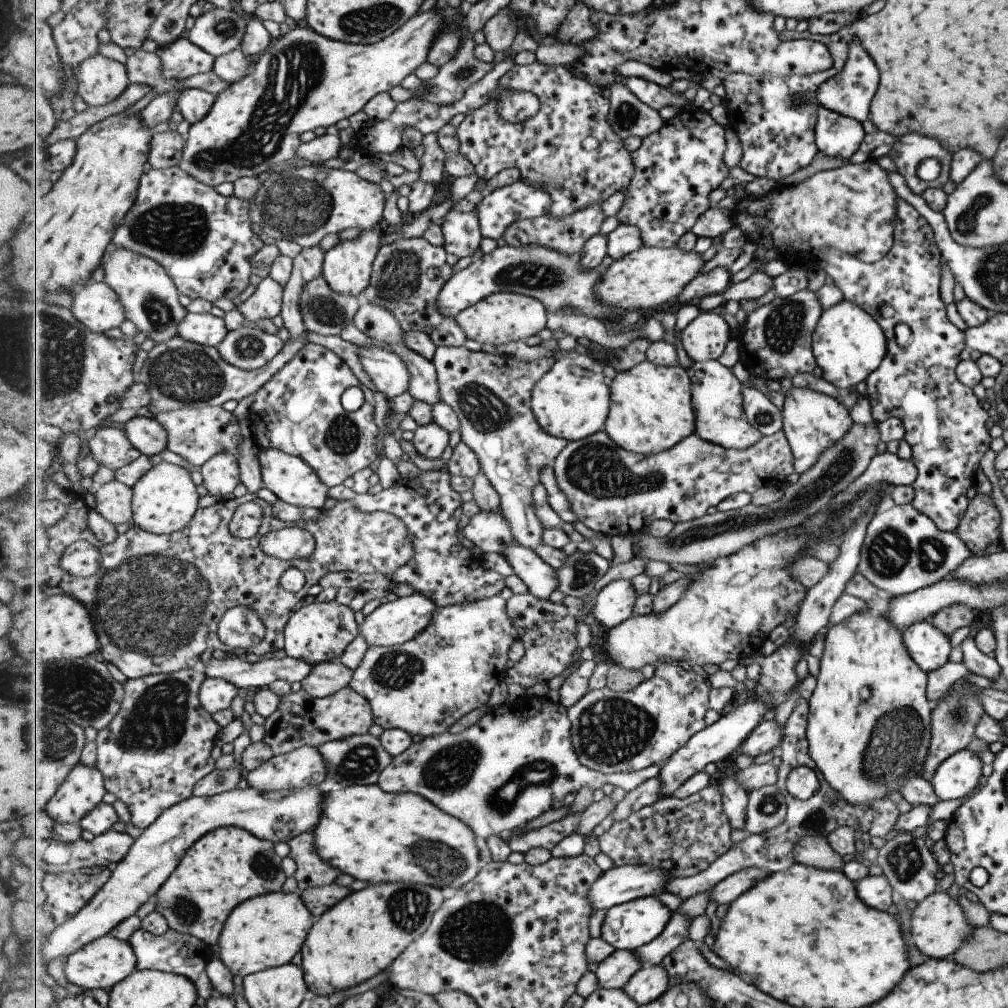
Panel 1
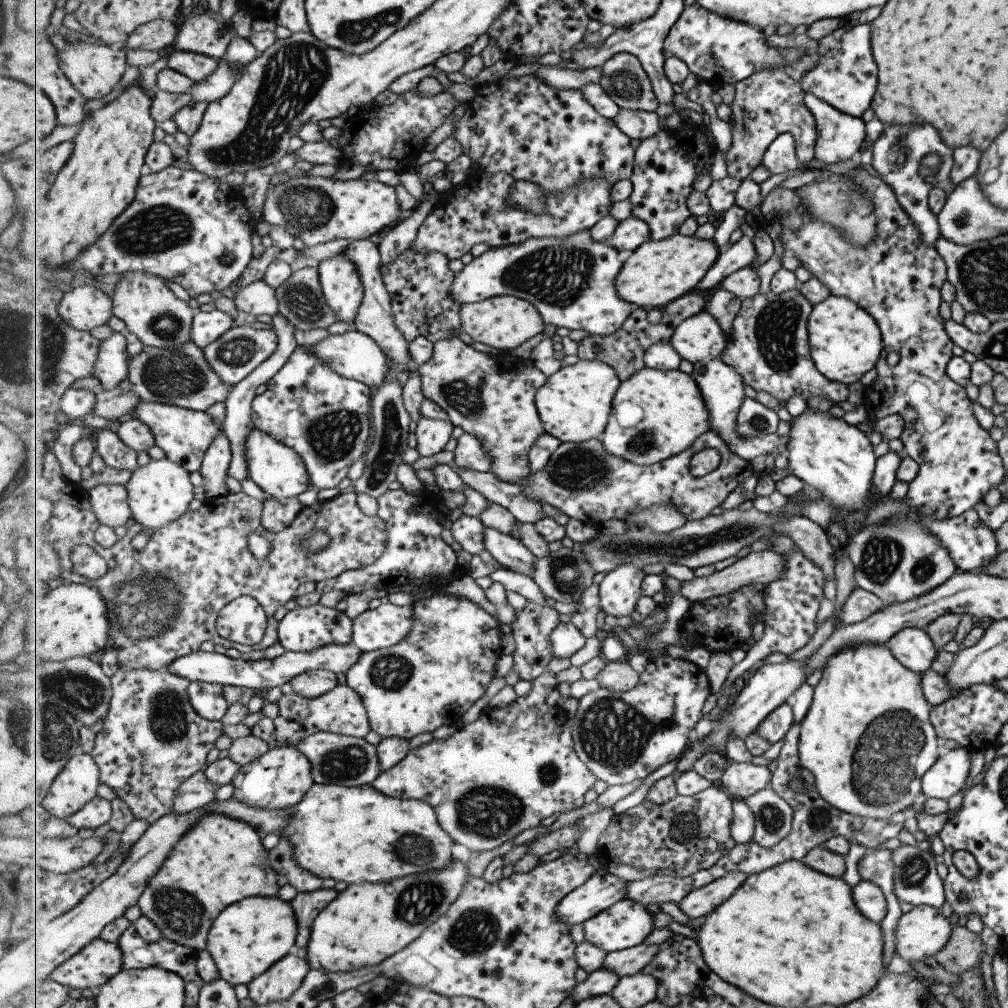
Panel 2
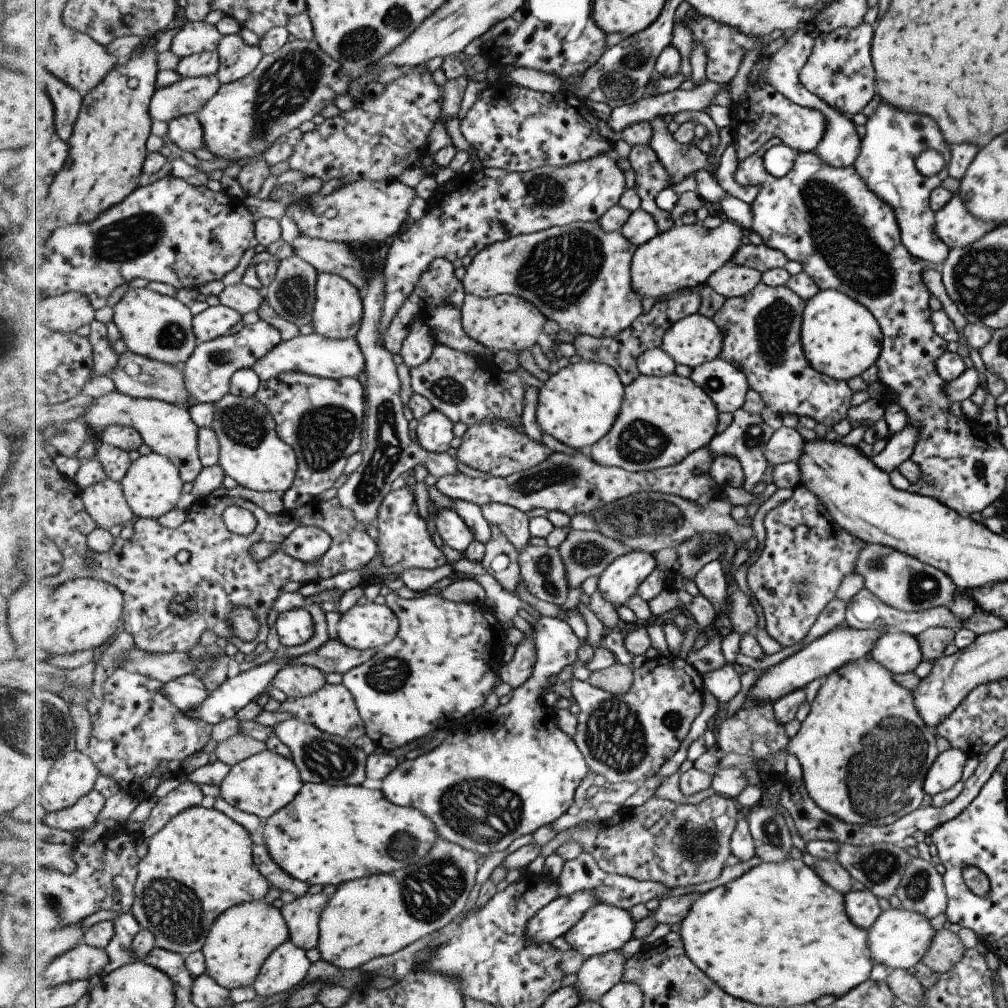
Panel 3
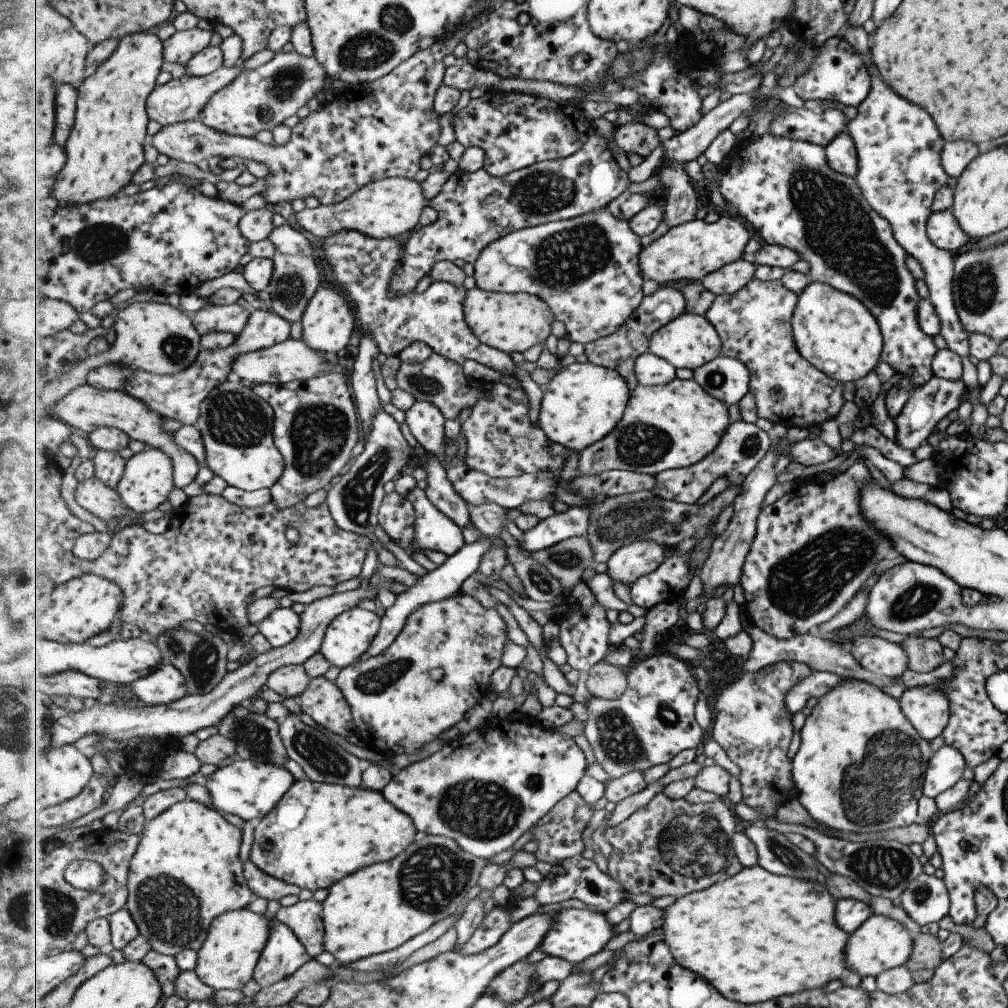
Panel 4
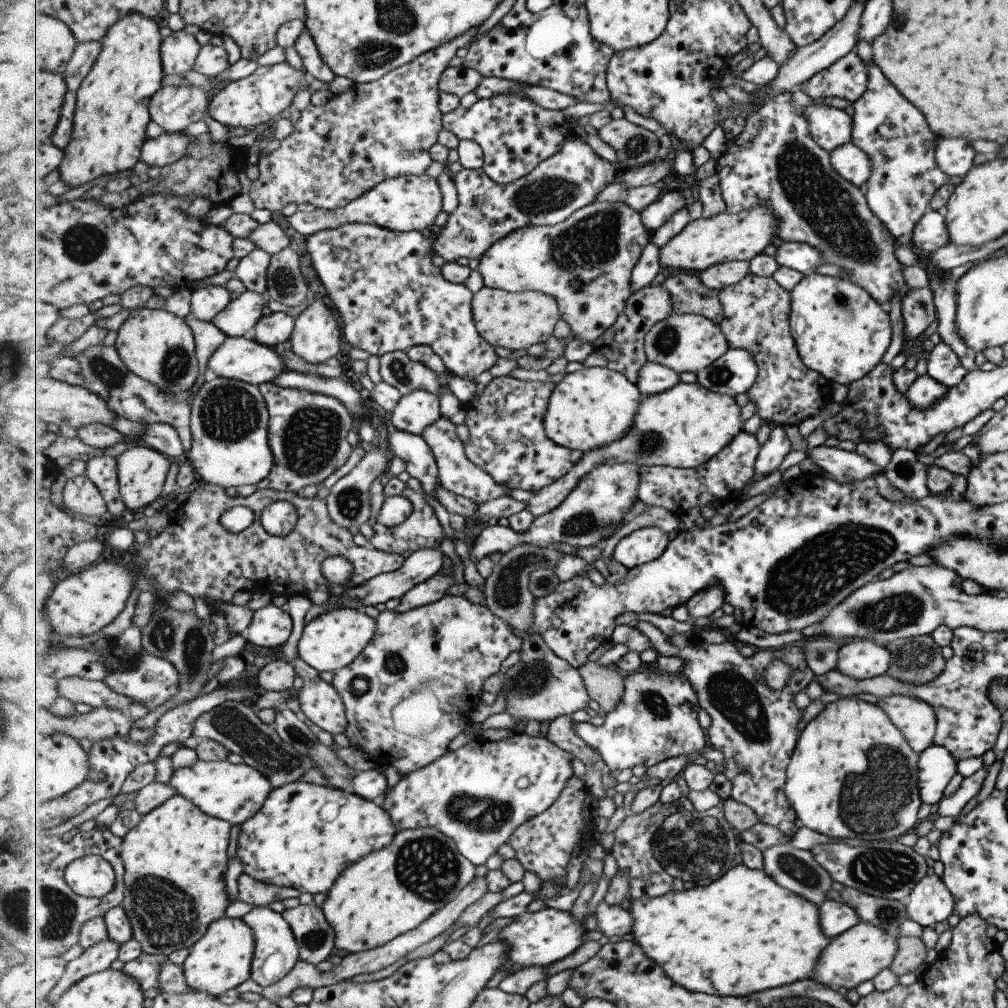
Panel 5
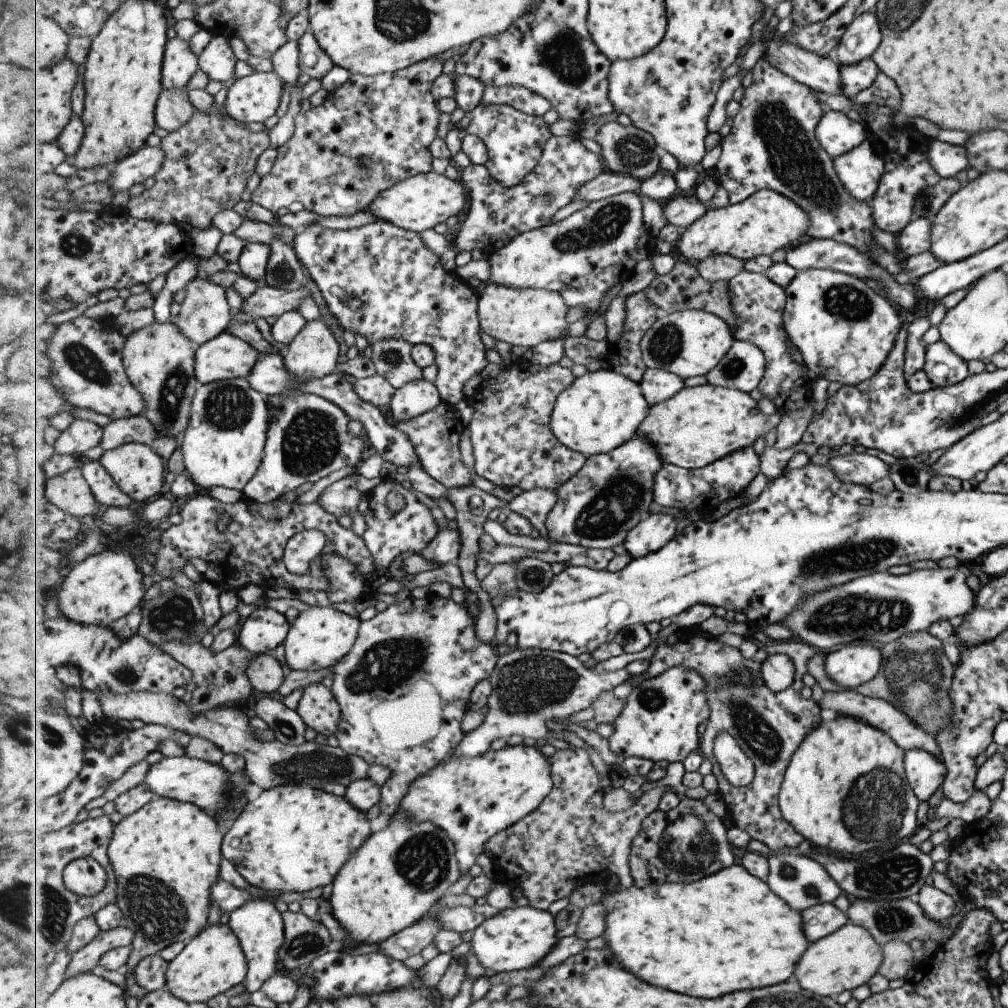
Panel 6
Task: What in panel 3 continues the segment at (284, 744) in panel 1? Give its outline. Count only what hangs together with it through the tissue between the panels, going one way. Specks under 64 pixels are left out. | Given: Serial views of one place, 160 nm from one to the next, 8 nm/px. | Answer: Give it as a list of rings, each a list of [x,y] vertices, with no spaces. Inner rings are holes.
[[[343,682],[338,685],[327,683],[315,695],[308,697],[288,697],[282,702],[282,710],[294,715],[297,720],[313,724],[332,735],[339,735],[343,738],[354,740],[366,734],[365,721],[361,716],[356,698]]]

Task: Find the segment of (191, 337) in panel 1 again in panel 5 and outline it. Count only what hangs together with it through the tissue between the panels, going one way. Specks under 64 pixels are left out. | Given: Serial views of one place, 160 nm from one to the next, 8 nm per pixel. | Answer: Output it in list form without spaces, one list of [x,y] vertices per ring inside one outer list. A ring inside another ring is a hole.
[[[252,291],[239,295],[219,316],[215,316],[213,323],[228,337],[251,335],[263,318],[263,308],[268,306],[264,297]]]

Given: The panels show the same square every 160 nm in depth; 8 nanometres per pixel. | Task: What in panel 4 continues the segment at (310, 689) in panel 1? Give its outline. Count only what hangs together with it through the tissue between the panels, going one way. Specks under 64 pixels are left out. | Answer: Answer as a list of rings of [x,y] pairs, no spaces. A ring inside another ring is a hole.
[[[302,665],[286,666],[277,669],[267,681],[267,688],[284,698],[299,698],[310,687],[313,678],[305,672]]]

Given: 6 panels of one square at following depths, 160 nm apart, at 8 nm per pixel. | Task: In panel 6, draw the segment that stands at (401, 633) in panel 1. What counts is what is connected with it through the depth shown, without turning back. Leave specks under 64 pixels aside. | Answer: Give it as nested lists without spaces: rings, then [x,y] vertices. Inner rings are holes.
[[[311,607],[299,612],[285,640],[285,661],[296,671],[317,672],[333,668],[356,646],[362,621],[331,607]]]

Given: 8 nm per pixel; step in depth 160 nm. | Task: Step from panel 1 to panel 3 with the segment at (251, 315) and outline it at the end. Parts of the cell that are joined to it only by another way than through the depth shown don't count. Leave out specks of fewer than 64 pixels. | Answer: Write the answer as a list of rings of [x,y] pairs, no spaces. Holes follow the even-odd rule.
[[[241,281],[237,284],[227,284],[220,292],[219,299],[221,304],[237,310],[241,314],[247,314],[253,310],[256,312],[261,308],[264,300],[267,302],[267,296],[263,297],[257,288],[251,288]]]

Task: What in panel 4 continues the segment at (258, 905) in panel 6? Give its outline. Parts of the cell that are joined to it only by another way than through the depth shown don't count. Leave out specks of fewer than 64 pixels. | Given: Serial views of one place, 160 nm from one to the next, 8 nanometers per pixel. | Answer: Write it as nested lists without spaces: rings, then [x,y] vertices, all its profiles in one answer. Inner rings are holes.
[[[272,918],[272,934],[257,965],[254,980],[261,988],[272,987],[297,974],[311,960],[308,949],[292,928]]]

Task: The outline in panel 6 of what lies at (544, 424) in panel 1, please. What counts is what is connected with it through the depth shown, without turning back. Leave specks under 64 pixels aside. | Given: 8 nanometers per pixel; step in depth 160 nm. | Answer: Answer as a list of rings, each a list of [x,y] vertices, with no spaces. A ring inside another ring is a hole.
[[[610,367],[577,377],[559,395],[551,425],[561,444],[592,457],[611,452],[637,436],[650,408],[640,383]]]

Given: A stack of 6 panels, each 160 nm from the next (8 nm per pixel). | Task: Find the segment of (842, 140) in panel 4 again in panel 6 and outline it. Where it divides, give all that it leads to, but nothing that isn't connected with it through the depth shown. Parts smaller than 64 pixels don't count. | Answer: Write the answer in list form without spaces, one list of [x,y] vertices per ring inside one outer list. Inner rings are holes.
[[[863,139],[851,151],[835,158],[836,175],[852,197],[868,205],[885,170],[878,152]]]

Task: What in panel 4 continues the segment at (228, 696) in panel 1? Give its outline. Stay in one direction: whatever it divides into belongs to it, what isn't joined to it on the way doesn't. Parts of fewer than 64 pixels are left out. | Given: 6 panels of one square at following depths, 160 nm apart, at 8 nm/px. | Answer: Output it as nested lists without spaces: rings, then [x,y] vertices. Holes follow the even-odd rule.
[[[165,663],[158,671],[132,683],[140,700],[147,705],[168,705],[190,694],[188,680],[175,665]]]

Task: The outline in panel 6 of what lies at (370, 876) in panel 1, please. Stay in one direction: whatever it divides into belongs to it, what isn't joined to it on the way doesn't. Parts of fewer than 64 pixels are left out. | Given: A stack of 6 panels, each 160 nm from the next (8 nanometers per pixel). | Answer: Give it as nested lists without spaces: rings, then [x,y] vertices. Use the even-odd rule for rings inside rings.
[[[279,785],[263,791],[251,801],[243,814],[232,824],[224,838],[224,858],[231,861],[244,880],[264,891],[311,892],[334,884],[340,870],[373,834],[371,819],[363,809],[354,807],[345,797],[316,789],[311,785]]]

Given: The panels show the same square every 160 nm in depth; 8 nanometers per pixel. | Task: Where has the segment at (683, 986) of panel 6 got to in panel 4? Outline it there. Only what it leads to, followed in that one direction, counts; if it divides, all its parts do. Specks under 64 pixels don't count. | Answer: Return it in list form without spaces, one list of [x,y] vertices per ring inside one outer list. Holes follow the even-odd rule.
[[[761,865],[744,867],[736,875],[726,877],[724,881],[711,885],[709,888],[679,897],[672,905],[664,908],[663,910],[666,912],[666,921],[663,926],[664,937],[671,947],[671,952],[674,954],[677,964],[705,977],[723,996],[732,1001],[737,1000],[737,1002],[747,1002],[747,1004],[767,1002],[767,1000],[789,996],[789,994],[795,994],[795,992],[801,992],[801,990],[822,989],[828,982],[837,979],[845,987],[856,987],[860,984],[861,978],[859,978],[857,971],[846,967],[844,952],[846,944],[849,942],[850,933],[845,932],[837,925],[837,920],[834,919],[835,900],[830,892],[817,881],[776,875],[764,869]]]

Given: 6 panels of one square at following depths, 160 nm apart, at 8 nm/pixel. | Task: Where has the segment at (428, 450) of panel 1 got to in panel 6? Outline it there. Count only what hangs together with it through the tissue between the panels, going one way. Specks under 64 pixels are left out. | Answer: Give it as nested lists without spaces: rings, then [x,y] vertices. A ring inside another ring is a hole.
[[[423,378],[396,389],[390,410],[395,420],[410,421],[436,409],[442,402],[436,383]]]

